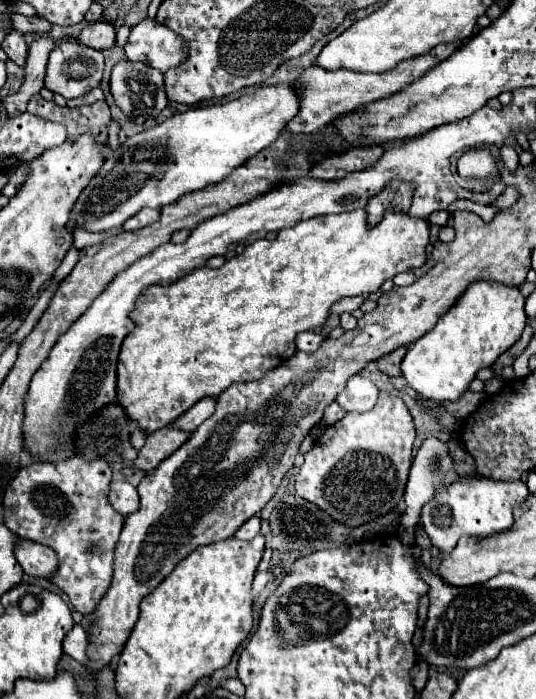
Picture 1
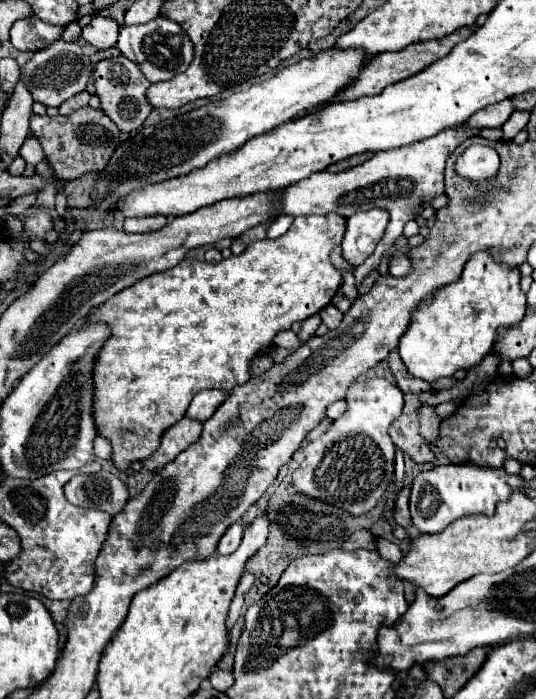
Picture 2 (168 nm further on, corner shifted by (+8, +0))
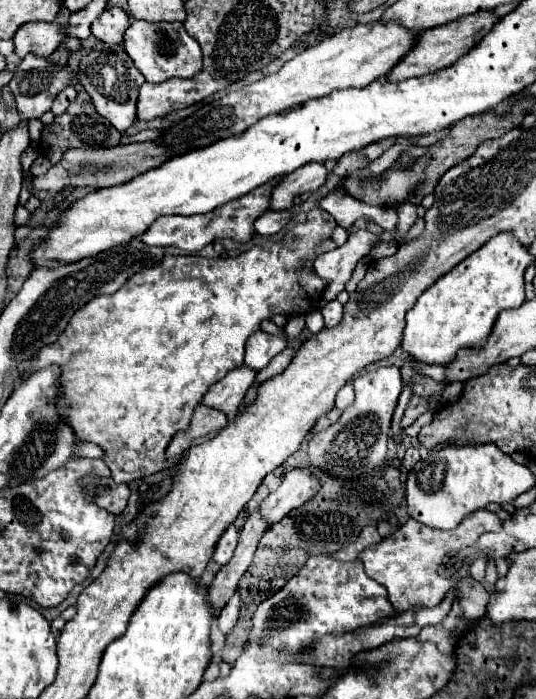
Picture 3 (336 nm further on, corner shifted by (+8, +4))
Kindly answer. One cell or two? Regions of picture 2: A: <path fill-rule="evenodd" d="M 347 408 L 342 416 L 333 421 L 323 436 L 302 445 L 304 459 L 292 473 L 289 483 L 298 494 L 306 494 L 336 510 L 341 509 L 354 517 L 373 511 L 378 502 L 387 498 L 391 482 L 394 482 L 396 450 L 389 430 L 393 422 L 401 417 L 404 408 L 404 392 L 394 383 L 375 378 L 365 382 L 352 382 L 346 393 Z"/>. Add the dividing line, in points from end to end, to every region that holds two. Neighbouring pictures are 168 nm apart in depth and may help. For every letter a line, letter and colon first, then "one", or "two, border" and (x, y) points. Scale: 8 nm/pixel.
A: one

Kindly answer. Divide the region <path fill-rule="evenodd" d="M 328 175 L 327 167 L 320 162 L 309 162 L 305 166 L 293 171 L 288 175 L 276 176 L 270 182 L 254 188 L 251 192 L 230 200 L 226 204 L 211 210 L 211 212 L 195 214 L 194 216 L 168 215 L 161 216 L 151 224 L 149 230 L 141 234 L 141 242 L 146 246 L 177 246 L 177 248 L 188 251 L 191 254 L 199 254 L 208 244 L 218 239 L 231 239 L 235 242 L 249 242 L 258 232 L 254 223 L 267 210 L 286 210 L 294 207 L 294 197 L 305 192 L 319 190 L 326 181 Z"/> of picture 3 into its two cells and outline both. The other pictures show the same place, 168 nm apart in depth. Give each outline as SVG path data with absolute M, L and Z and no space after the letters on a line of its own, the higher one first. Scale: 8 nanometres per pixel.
M309 162L305 166L284 175L284 179L275 186L271 194L270 210L286 210L294 207L294 197L305 192L319 190L326 181L327 167L320 162Z
M284 175L272 178L270 182L254 188L251 192L230 200L226 204L211 210L211 212L195 214L194 216L168 215L161 216L151 224L149 230L141 234L141 242L146 246L177 246L177 248L188 251L191 254L199 254L208 244L218 239L231 239L235 242L249 242L258 232L255 230L254 223L267 210L270 210L271 194L275 186L284 179Z

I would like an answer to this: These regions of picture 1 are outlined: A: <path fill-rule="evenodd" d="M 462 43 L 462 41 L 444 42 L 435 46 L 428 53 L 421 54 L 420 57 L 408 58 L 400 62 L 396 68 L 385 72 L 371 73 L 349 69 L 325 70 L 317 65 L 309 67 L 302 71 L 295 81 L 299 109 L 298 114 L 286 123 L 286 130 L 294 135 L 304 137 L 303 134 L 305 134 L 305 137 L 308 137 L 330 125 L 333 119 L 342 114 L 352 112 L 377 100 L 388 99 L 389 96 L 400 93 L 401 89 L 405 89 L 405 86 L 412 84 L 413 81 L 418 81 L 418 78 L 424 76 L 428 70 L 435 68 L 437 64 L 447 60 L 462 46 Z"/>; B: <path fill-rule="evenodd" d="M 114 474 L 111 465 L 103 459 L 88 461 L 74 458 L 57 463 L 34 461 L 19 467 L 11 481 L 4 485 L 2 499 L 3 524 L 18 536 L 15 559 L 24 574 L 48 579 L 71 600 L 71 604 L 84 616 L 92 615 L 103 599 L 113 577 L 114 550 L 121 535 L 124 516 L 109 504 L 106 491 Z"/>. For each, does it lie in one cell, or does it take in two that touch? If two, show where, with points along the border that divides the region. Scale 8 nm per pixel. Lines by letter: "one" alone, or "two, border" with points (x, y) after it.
A: one
B: two, border (19, 538), (42, 542), (54, 552), (57, 558), (57, 566), (48, 579)

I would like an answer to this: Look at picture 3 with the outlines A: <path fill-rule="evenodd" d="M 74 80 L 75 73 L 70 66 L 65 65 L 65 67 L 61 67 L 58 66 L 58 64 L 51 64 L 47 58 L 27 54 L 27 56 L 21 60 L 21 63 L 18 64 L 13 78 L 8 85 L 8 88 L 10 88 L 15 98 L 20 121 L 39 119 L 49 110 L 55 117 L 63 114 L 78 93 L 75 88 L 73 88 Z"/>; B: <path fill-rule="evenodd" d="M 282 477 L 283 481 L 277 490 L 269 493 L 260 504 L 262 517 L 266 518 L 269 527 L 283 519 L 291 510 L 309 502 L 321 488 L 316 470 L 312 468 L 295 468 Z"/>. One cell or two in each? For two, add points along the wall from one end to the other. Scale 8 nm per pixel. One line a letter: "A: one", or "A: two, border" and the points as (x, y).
A: two, border (72, 84), (63, 87), (56, 94), (50, 109)
B: one

